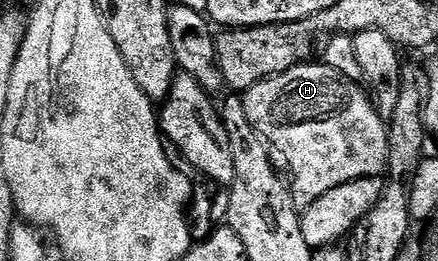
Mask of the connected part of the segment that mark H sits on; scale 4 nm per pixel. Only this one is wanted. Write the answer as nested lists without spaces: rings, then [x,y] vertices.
[[[313,65],[293,66],[243,94],[247,120],[276,153],[278,150],[285,157],[293,177],[293,205],[298,211],[315,204],[319,196],[339,188],[339,184],[380,175],[389,161],[389,132],[370,95],[341,71]]]

